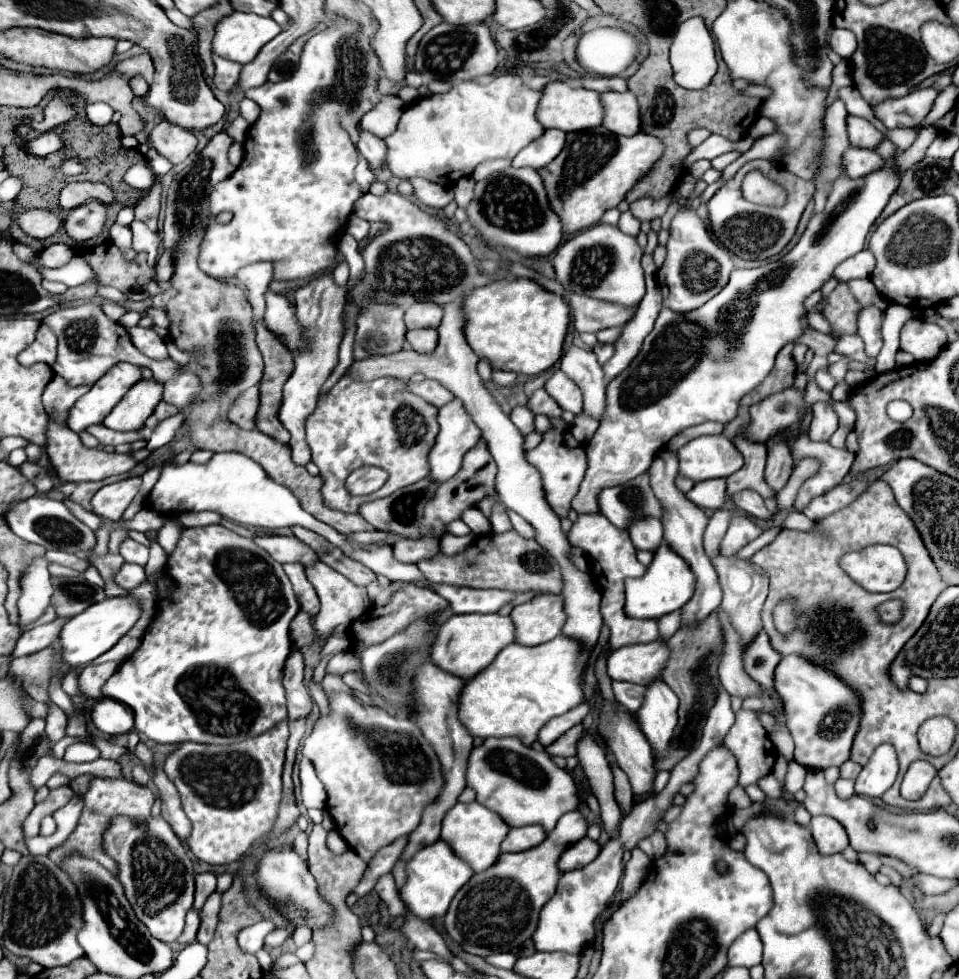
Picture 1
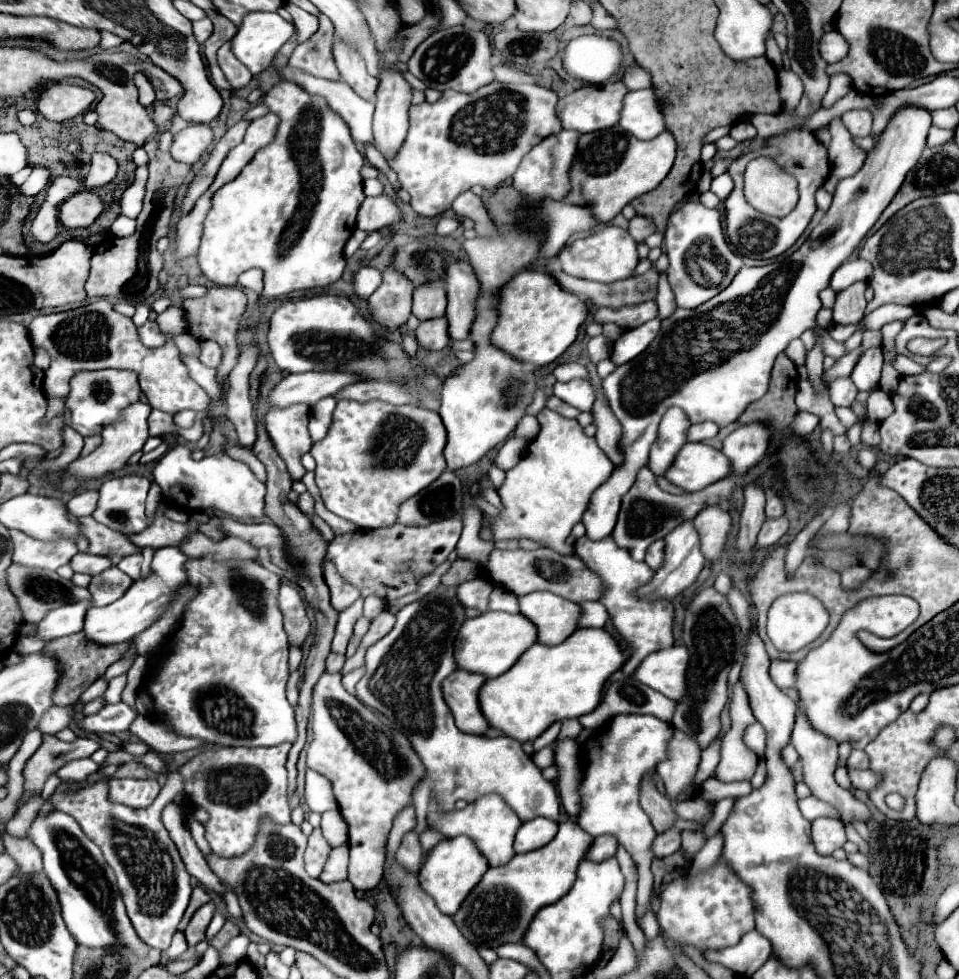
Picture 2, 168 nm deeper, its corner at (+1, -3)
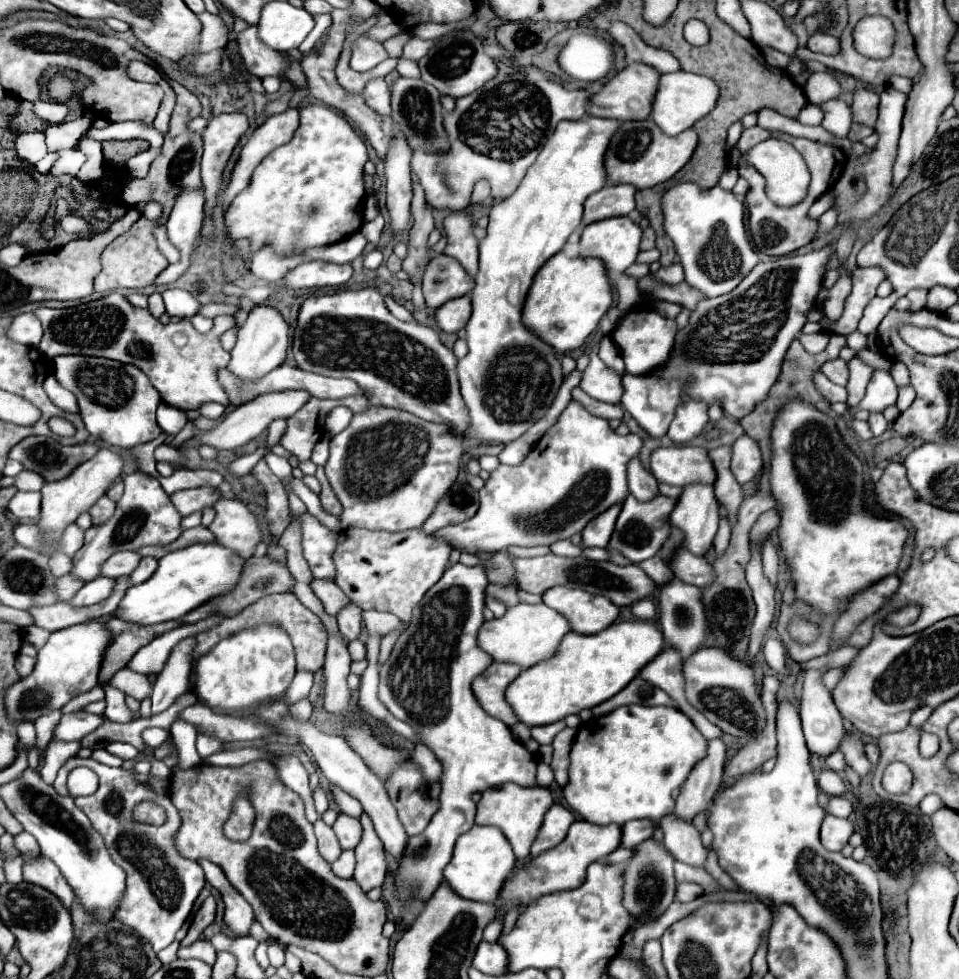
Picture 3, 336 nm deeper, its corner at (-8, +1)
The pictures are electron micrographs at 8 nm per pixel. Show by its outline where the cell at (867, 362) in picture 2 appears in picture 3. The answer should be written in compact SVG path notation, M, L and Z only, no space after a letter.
M876 369L870 383L868 383L866 397L860 401L858 409L882 413L884 409L892 407L896 403L896 399L898 399L898 387L896 387L892 375Z

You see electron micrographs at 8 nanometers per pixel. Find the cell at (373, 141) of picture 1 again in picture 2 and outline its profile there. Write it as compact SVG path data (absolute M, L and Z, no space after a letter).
M279 67L279 73L283 79L291 79L305 87L311 93L317 93L327 99L329 107L333 107L349 125L351 137L361 147L373 145L373 131L371 131L371 119L373 119L373 103L361 99L347 83L343 81L329 81L329 79L317 79L313 75L307 75L303 71L291 69L291 67Z

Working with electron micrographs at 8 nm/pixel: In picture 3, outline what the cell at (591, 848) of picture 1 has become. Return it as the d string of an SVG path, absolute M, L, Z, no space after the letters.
M638 819L638 821L630 821L624 825L624 833L622 833L622 845L632 849L638 843L646 841L652 837L654 827L658 827L660 823L650 823L650 819Z

